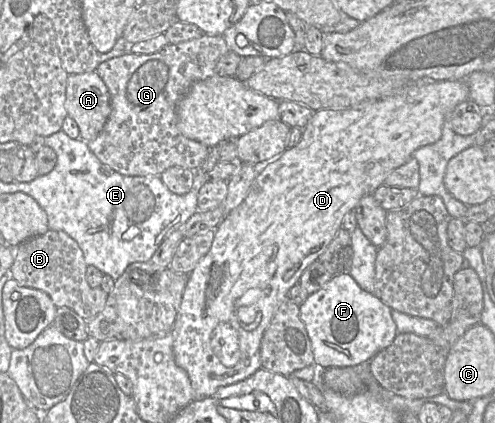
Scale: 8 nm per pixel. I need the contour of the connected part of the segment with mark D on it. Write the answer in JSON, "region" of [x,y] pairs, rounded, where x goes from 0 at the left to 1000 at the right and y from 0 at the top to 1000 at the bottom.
{"region":[[[899,189],[861,194],[853,203],[822,210],[820,217],[762,239],[739,239],[707,255],[685,260],[655,258],[632,267],[626,286],[612,305],[606,336],[586,352],[580,350],[558,381],[541,388],[517,416],[493,475],[459,506],[434,541],[432,567],[422,596],[380,650],[380,667],[370,690],[345,790],[349,794],[354,858],[380,884],[388,917],[396,931],[396,943],[426,939],[444,915],[495,898],[527,870],[525,816],[533,783],[545,766],[562,723],[576,704],[582,704],[584,686],[596,671],[604,669],[606,655],[616,636],[646,608],[691,539],[691,522],[697,506],[715,496],[733,466],[754,461],[766,440],[776,437],[782,416],[796,400],[818,388],[832,371],[838,355],[883,336],[893,322],[897,288],[909,281],[911,265],[923,248],[945,234],[947,206],[939,189]]]}

